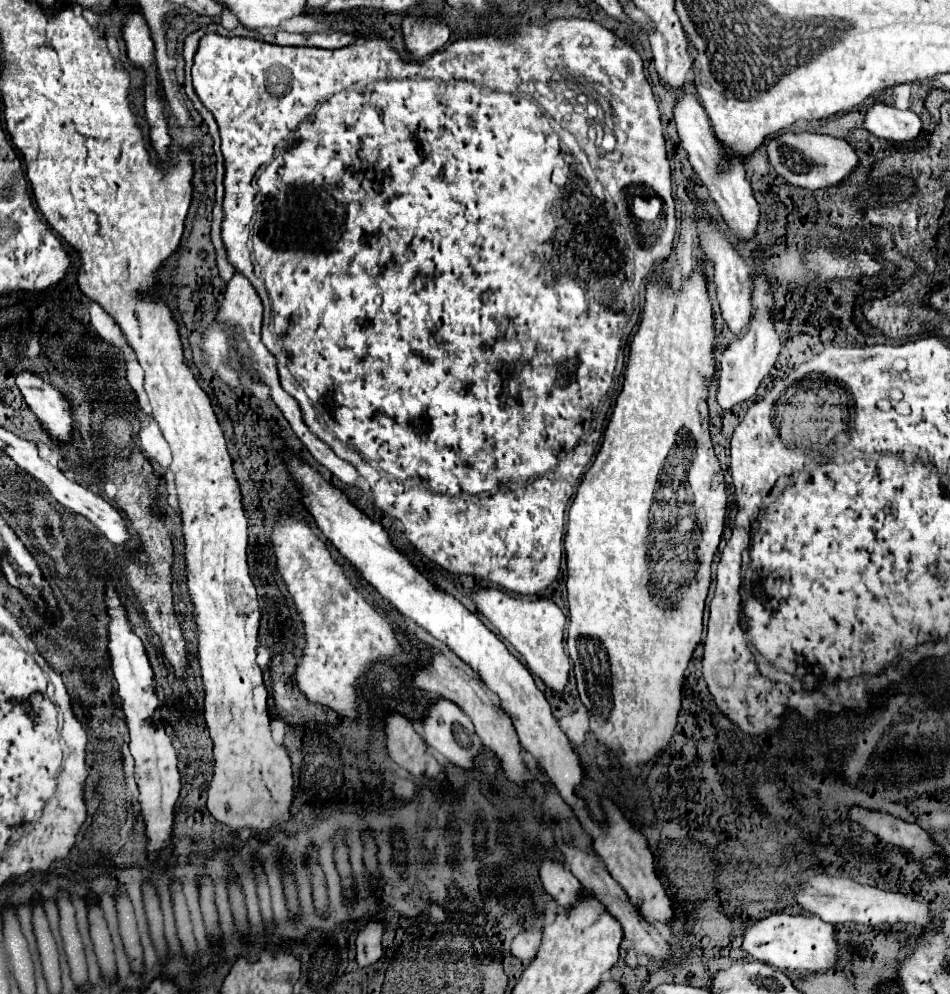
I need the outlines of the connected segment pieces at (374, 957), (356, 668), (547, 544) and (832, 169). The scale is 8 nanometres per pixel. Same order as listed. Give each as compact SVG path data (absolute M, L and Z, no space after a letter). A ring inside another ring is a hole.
M372 920L356 938L356 962L358 968L366 968L376 964L380 958L382 958L382 924Z
M282 514L274 526L272 544L278 570L294 598L306 630L306 648L302 662L296 668L296 682L308 700L326 704L342 716L356 718L354 682L370 662L398 652L396 634L390 622L350 586L342 568L332 562L324 542L312 534L302 516Z
M560 18L560 20L546 22L544 26L526 24L526 26L520 28L518 36L509 34L505 36L477 35L476 37L461 37L454 44L442 48L440 52L434 52L432 56L428 56L424 60L416 60L416 62L400 60L396 56L394 48L390 48L382 40L368 40L364 44L350 44L350 46L344 46L344 48L338 48L338 50L306 48L306 46L284 46L284 56L280 56L280 60L272 60L272 44L268 44L268 42L260 42L260 40L254 40L254 38L226 38L226 36L220 36L220 34L204 34L200 44L198 44L198 50L194 54L192 80L194 80L194 90L196 90L198 98L200 98L200 102L212 112L212 116L214 116L214 120L218 124L218 130L220 130L220 138L222 138L222 154L224 154L224 166L226 166L226 176L224 176L226 198L224 198L222 240L224 240L224 246L228 250L228 260L234 264L234 268L238 272L242 272L252 282L252 286L256 288L260 298L264 296L264 284L266 284L266 290L268 290L270 300L272 300L274 328L262 328L262 340L264 340L266 348L278 360L278 374L280 374L282 388L286 392L290 392L298 400L298 404L304 408L304 422L308 424L310 432L314 432L340 458L350 462L360 472L360 476L372 488L374 506L384 510L384 512L388 512L388 514L392 514L394 518L398 518L404 524L406 538L410 540L410 544L422 556L426 556L428 560L432 560L434 564L442 566L444 570L448 570L452 574L472 576L472 578L478 578L478 580L484 580L488 584L500 586L500 588L504 588L508 592L514 592L514 594L538 594L538 592L546 590L556 580L556 576L560 572L564 512L566 512L566 508L570 504L570 496L578 488L582 472L586 470L586 466L592 460L592 450L596 452L596 448L598 448L598 442L600 442L600 436L602 436L602 430L604 430L606 400L608 400L606 396L608 396L610 388L614 386L614 368L616 368L616 360L618 360L624 328L628 328L628 324L640 314L640 284L650 276L658 276L660 274L660 264L664 264L666 258L672 254L672 240L674 240L676 226L678 226L674 198L672 198L672 184L670 184L670 164L668 164L668 158L666 158L666 146L664 146L660 114L658 114L656 100L652 96L652 88L650 88L650 84L646 80L646 74L644 74L644 64L642 64L640 54L630 44L620 40L614 32L606 30L604 26L600 26L598 22L580 20L580 18L566 18L566 20ZM363 162L368 162L368 164L364 164L364 172L360 172L360 176L354 176L355 171L361 169ZM254 196L256 196L256 208L262 208L262 240L254 242L252 250L254 250L256 262L262 268L264 284L260 284L260 276L258 276L256 268L254 268L254 256L252 256L252 250L248 246L250 220L254 216ZM636 196L658 196L660 198L662 212L654 222L644 222L644 220L640 220L640 218L636 218L632 214L632 200Z
M784 132L770 136L766 140L766 152L770 166L786 182L808 190L826 188L842 182L858 164L858 156L846 140L824 136L824 134L812 134L812 132Z

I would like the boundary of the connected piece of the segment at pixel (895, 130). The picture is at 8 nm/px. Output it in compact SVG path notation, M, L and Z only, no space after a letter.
M874 102L864 116L864 128L880 138L906 142L918 136L922 122L912 110L898 110L888 104Z

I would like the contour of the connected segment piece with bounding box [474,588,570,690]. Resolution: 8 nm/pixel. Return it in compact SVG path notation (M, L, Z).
M496 588L492 590L474 590L474 602L480 614L484 614L496 628L498 632L522 654L526 660L528 668L536 672L546 686L552 690L562 690L568 682L568 672L570 672L570 660L564 654L562 640L564 640L564 624L566 616L562 610L550 602L550 600L518 600L512 598Z

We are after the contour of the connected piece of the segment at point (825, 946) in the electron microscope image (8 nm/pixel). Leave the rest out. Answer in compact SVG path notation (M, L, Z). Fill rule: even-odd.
M772 914L764 920L758 920L752 928L746 930L742 948L752 954L756 960L766 962L780 970L830 970L838 964L838 940L836 926L820 920L818 916L786 916Z

